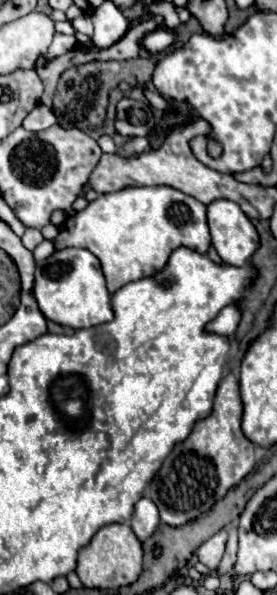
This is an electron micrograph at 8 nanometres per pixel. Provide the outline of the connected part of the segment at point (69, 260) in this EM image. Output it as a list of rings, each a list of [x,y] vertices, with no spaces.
[[[65,248],[37,262],[35,298],[47,320],[67,328],[91,328],[113,320],[113,308],[109,308],[111,294],[107,292],[101,264],[97,256],[83,248]]]

